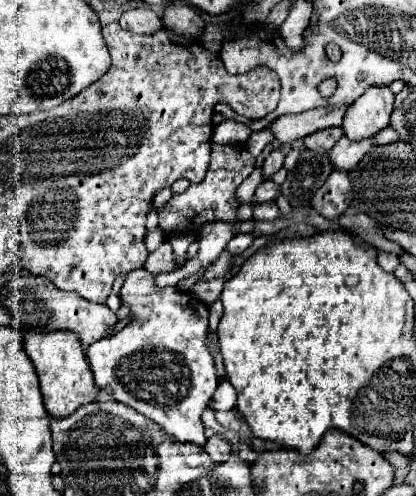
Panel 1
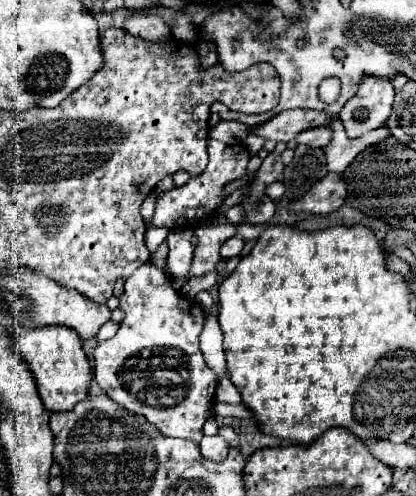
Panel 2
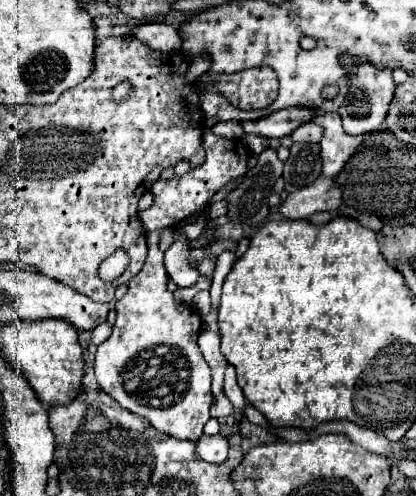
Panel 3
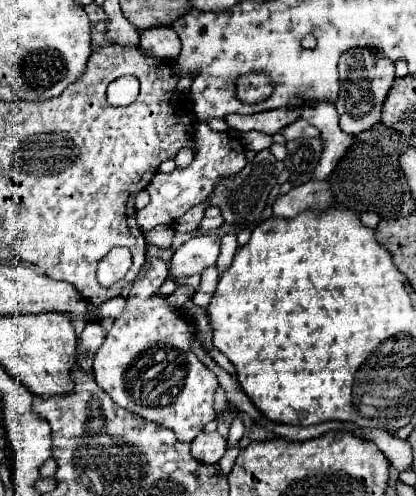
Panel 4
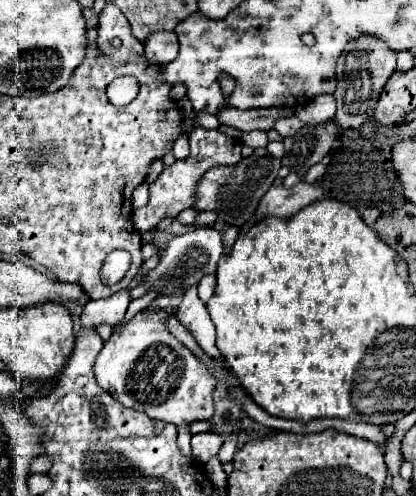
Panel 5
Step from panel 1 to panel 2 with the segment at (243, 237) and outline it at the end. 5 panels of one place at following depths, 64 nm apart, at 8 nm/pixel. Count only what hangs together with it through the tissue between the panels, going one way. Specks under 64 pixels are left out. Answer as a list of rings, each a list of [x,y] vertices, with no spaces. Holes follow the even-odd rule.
[[[234,236],[234,238],[230,238],[230,240],[226,240],[222,244],[220,254],[224,258],[234,258],[234,256],[238,256],[242,252],[242,248],[244,248],[244,238],[242,236]]]

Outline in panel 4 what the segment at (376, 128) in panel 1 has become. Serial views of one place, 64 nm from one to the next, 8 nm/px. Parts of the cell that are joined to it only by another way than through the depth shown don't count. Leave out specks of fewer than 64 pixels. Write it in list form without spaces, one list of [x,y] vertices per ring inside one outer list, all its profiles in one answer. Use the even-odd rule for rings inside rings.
[[[356,48],[350,50],[348,54],[342,54],[338,68],[340,68],[342,88],[340,88],[340,98],[336,102],[336,110],[340,114],[340,128],[346,134],[356,136],[380,122],[382,104],[394,84],[394,62],[366,48]]]

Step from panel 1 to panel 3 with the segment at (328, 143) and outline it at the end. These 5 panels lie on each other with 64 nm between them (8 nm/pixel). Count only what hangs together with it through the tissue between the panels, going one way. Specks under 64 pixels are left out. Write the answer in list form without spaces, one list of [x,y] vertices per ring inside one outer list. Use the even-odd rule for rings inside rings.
[[[308,122],[308,124],[302,124],[294,134],[292,134],[292,140],[294,142],[306,142],[306,144],[316,144],[320,142],[324,136],[324,128],[318,126],[316,122]]]

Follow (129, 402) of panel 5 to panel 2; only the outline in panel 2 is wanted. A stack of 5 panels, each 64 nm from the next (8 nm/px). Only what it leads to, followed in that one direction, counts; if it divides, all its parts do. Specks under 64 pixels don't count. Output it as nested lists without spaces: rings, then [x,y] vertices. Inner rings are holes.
[[[148,228],[146,232],[146,246],[160,246],[168,236],[168,230],[166,228]],[[150,262],[136,268],[136,272],[128,276],[120,296],[120,308],[126,312],[120,330],[114,338],[98,342],[94,348],[94,380],[114,402],[122,404],[130,412],[146,416],[146,420],[152,422],[164,436],[200,442],[204,436],[202,426],[206,422],[208,410],[212,408],[216,390],[216,374],[210,370],[200,350],[200,332],[206,322],[204,310],[196,300],[176,292],[176,288],[166,280],[166,272]]]

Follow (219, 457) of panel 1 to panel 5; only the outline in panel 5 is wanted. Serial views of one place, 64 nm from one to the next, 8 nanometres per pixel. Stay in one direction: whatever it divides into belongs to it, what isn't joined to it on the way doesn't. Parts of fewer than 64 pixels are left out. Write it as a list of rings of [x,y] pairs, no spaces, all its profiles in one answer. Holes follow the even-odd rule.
[[[206,432],[206,434],[194,434],[192,436],[192,454],[198,462],[206,464],[208,460],[218,456],[218,450],[222,446],[224,438],[222,434],[216,432]]]

